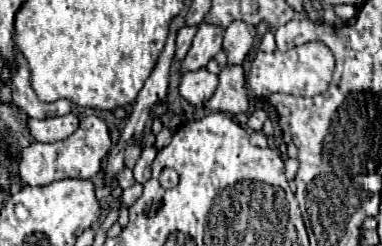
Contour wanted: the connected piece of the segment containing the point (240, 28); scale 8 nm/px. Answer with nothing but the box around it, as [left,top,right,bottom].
[223,21,253,65]

